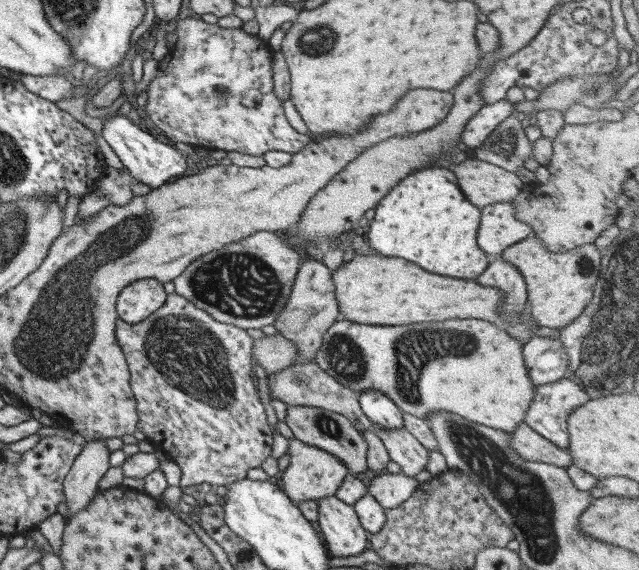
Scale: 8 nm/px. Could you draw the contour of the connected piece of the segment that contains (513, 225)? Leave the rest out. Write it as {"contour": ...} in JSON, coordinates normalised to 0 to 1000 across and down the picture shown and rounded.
{"contour":[[[800,354],[770,356],[751,370],[745,430],[767,447],[786,444],[795,432],[833,412],[829,395],[804,384]]]}

